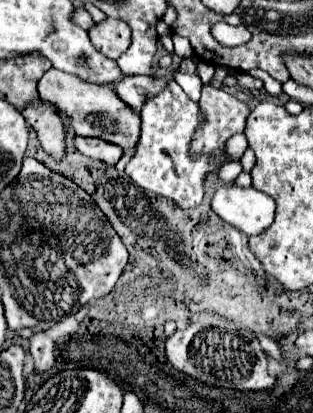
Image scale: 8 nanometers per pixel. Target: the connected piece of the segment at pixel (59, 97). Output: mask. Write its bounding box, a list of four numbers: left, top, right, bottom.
[38,68,140,148]

